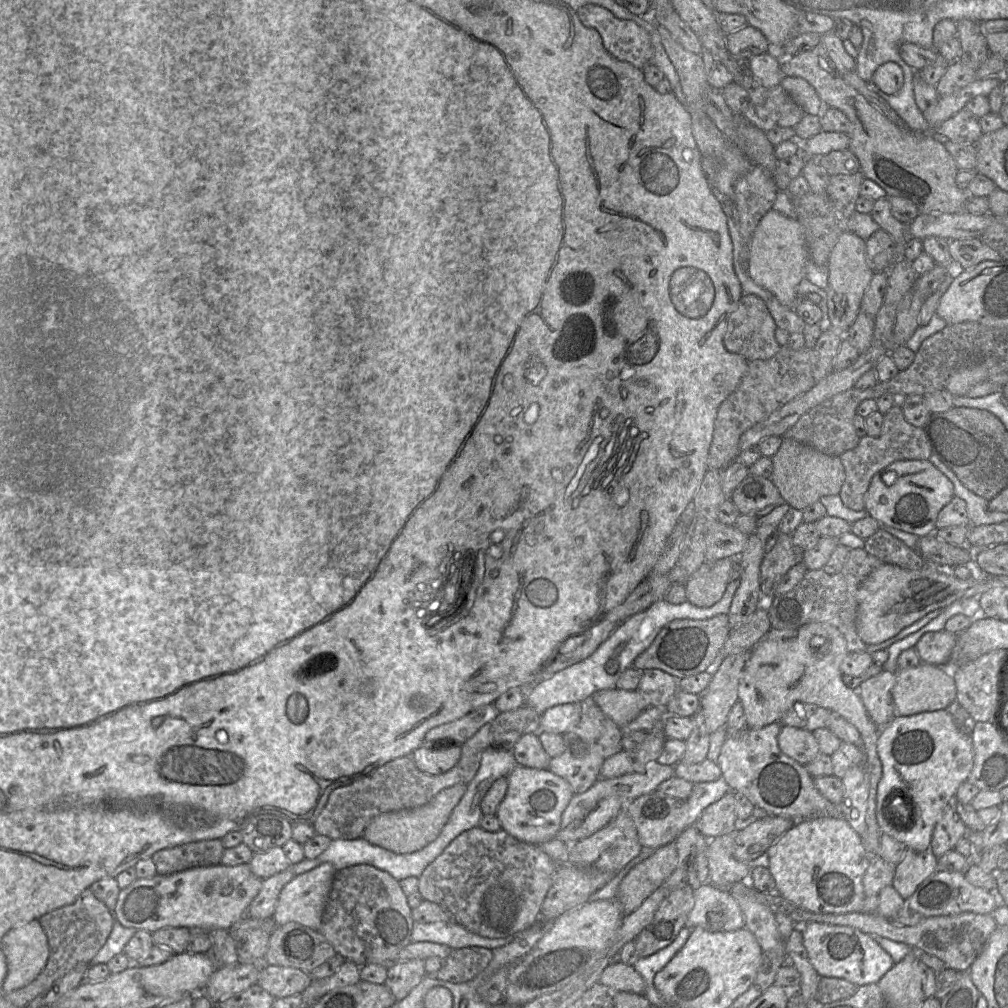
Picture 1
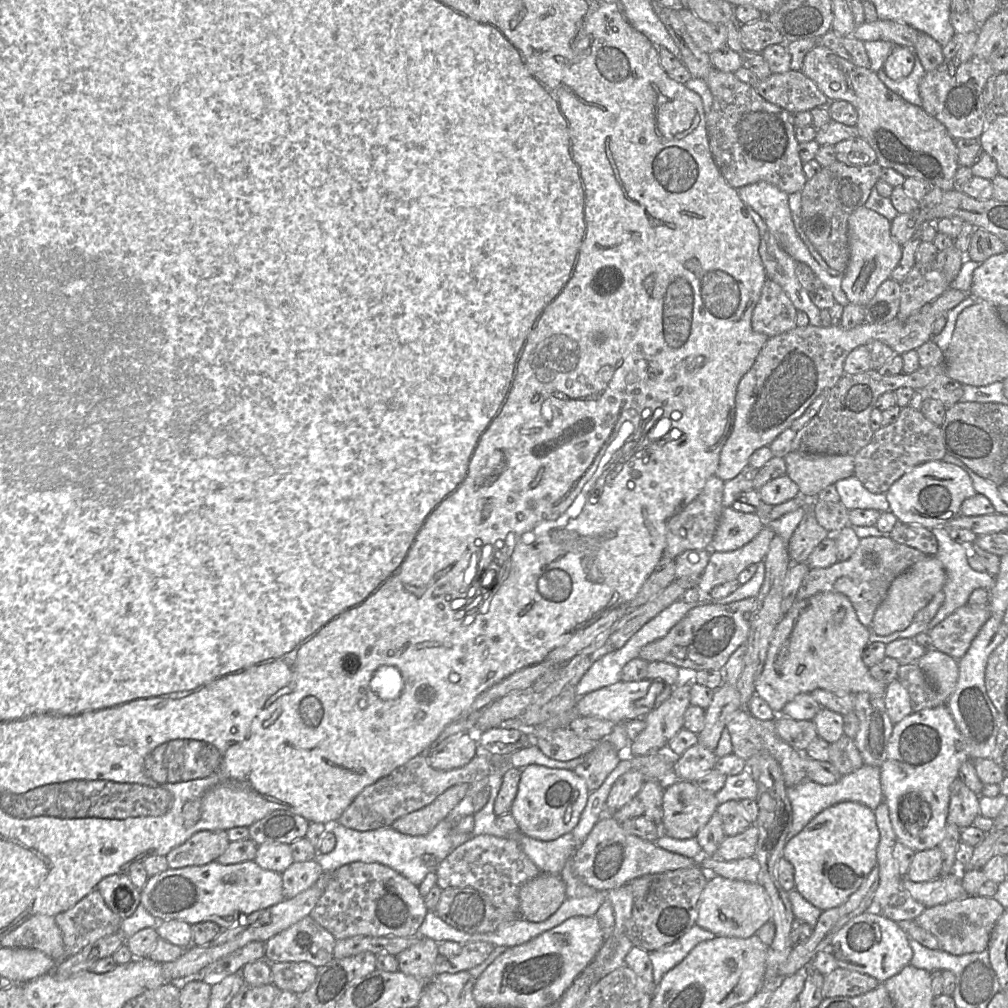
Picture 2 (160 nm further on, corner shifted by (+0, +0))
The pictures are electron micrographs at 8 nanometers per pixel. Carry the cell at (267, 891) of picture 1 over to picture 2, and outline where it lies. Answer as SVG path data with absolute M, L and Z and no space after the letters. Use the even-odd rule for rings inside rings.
M315 861L293 862L283 873L284 899L291 899L314 885L324 870Z

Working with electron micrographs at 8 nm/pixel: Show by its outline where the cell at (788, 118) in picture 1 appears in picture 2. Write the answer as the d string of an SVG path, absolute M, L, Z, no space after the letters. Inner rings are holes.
M801 70L771 73L766 79L759 81L756 90L765 100L792 114L811 111L830 102Z

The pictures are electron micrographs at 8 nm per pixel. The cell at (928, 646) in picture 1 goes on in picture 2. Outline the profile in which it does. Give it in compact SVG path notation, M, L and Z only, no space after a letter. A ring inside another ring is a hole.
M989 603L958 608L928 633L933 648L959 661L989 617Z

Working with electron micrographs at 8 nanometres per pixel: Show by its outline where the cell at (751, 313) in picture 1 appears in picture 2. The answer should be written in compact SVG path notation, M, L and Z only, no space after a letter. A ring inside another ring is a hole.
M767 279L751 318L755 332L769 338L796 327L797 310L780 285Z

